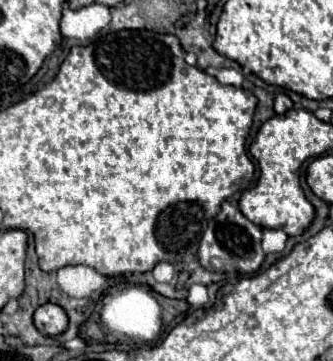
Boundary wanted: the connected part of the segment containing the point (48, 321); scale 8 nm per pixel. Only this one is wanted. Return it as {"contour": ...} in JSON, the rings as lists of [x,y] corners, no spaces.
{"contour":[[[45,303],[35,311],[33,323],[41,333],[55,337],[67,329],[67,313],[55,303]]]}

